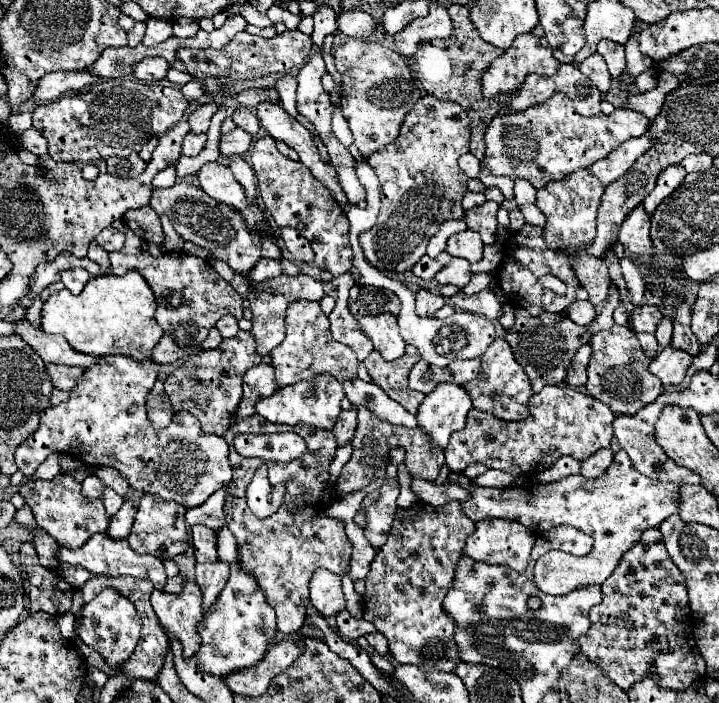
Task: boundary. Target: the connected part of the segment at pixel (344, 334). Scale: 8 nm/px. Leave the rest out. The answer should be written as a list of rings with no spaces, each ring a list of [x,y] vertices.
[[[346,272],[346,274],[338,276],[338,278],[332,278],[332,284],[338,286],[336,306],[334,306],[334,310],[330,312],[330,316],[328,316],[328,318],[330,318],[332,336],[334,336],[338,342],[350,346],[350,348],[354,350],[356,358],[358,358],[360,362],[364,362],[366,356],[374,350],[374,346],[372,346],[372,342],[360,332],[360,326],[356,324],[356,318],[354,318],[354,316],[350,314],[350,310],[348,310],[348,290],[350,290],[356,282],[354,282],[352,274]]]

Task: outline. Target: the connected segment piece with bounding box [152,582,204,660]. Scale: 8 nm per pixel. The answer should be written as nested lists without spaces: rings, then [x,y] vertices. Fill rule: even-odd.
[[[186,582],[182,594],[168,594],[154,590],[152,608],[162,624],[162,628],[172,634],[184,648],[184,658],[192,658],[196,648],[200,648],[200,636],[196,624],[202,610],[202,592],[196,582]]]

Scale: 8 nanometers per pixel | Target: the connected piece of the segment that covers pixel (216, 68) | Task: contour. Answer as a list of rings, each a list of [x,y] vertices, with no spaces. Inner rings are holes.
[[[286,30],[274,38],[265,39],[259,36],[240,32],[236,34],[226,48],[178,48],[178,58],[186,64],[188,72],[196,78],[222,76],[230,80],[246,80],[246,78],[262,78],[268,74],[284,74],[294,66],[300,66],[312,54],[312,38],[302,34],[300,30]]]

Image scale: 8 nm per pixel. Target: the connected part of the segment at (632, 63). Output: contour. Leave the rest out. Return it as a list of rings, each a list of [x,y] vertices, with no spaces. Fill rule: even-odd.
[[[640,24],[634,28],[634,34],[632,34],[632,40],[628,40],[628,44],[624,46],[626,48],[626,60],[628,60],[628,66],[624,70],[624,74],[620,76],[620,82],[624,84],[624,90],[628,88],[628,84],[632,84],[636,80],[636,76],[644,70],[650,70],[652,68],[652,58],[644,56],[638,46],[636,46],[636,40],[638,40],[638,32],[644,30],[646,26]]]

